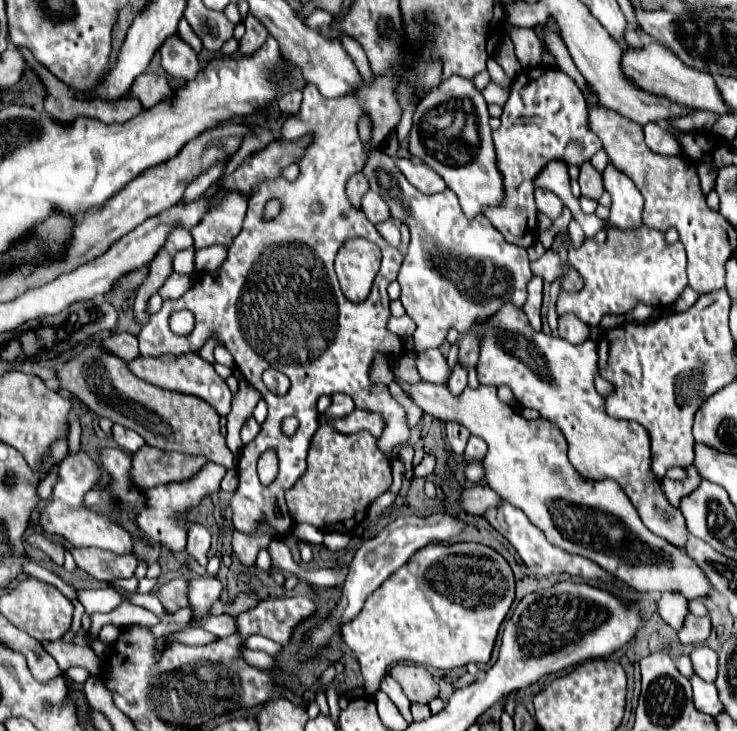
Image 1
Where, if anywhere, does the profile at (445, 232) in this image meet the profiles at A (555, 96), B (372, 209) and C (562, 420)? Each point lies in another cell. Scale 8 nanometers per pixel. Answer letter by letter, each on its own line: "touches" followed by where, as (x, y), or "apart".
A: touches (502, 233)
B: touches (384, 201)
C: touches (498, 310)

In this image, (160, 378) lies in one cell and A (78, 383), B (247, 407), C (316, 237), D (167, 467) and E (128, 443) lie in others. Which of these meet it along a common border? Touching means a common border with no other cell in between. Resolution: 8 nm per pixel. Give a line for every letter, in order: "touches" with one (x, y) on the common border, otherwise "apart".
A: touches (172, 389)
B: touches (230, 405)
C: touches (167, 353)
D: apart
E: apart

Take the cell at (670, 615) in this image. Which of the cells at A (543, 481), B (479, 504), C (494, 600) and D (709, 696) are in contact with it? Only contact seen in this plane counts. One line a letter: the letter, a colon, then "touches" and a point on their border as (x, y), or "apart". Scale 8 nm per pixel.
A: touches (674, 590)
B: apart
C: apart
D: apart

